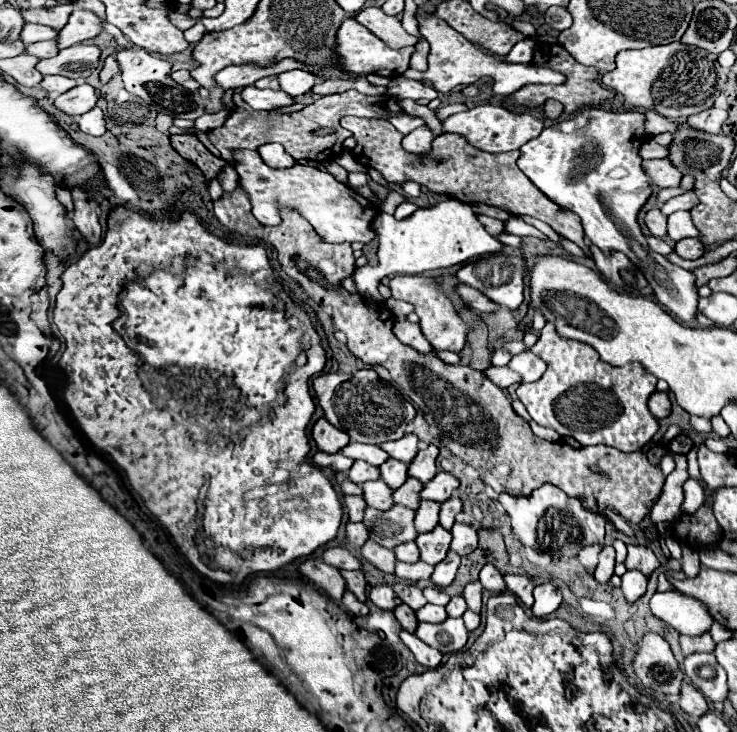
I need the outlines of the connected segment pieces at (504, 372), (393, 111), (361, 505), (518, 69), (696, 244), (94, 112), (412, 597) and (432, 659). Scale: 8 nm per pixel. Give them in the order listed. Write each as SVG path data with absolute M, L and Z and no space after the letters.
M491 367L491 369L485 371L485 375L487 375L489 381L493 381L495 385L499 385L501 389L507 389L507 387L511 387L511 385L521 383L519 373L515 373L515 371L509 369L509 367Z
M239 91L233 93L233 103L235 109L229 113L227 121L211 129L207 135L211 143L219 149L221 157L231 163L233 161L233 151L237 149L257 149L259 145L265 143L281 143L285 151L295 157L295 159L307 159L307 161L333 161L335 157L341 155L343 151L343 141L351 137L347 129L339 125L341 117L345 115L357 115L357 117L379 117L379 119L389 119L393 115L405 115L405 111L397 105L391 107L387 99L387 111L383 111L377 103L373 103L369 95L363 95L359 91L345 91L345 93L335 93L335 95L325 95L307 105L301 111L293 113L279 113L279 111L255 111L251 109L239 95Z
M345 497L345 509L349 515L349 521L363 521L363 513L365 513L365 497Z
M417 9L415 17L417 17L417 23L419 23L419 33L431 45L429 67L427 67L427 71L409 69L407 73L403 73L402 76L404 77L427 81L441 93L449 93L457 85L473 85L475 81L479 81L483 77L491 77L495 81L495 93L497 95L511 95L511 93L519 91L521 87L529 85L529 83L553 83L553 85L565 83L565 75L557 73L553 69L537 67L537 65L531 65L531 63L521 63L521 65L519 63L507 63L505 59L501 59L497 55L489 55L489 53L481 51L471 41L467 41L461 33L455 33L455 29L451 29L445 21L441 21L439 17L427 13L423 9Z
M681 239L675 245L675 253L683 259L699 259L705 253L705 245L699 239Z
M99 107L83 113L81 117L77 117L77 125L83 133L89 133L89 135L103 135L107 131L105 127L105 115Z
M401 583L401 585L397 585L395 587L395 591L397 591L397 595L399 595L399 599L403 601L403 603L407 603L411 609L421 609L425 603L427 603L427 599L423 597L423 591L415 585L415 583Z
M401 631L401 639L403 639L403 643L411 649L411 653L413 653L415 659L417 659L417 663L421 663L421 665L425 665L425 667L429 667L429 669L433 669L433 667L437 667L437 665L441 663L443 653L437 651L437 649L433 649L433 647L429 647L427 643L423 643L415 633Z

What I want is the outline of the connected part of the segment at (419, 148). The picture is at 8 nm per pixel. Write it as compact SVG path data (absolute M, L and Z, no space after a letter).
M423 125L415 131L411 131L405 139L403 139L403 147L411 153L427 153L427 149L431 149L431 141L435 139L435 133Z

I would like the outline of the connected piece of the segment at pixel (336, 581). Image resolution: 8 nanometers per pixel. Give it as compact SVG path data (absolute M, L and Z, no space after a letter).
M307 559L303 565L301 565L301 573L305 577L309 577L317 587L321 587L329 597L341 601L343 593L347 591L347 583L345 579L341 577L339 569L323 563L321 559Z

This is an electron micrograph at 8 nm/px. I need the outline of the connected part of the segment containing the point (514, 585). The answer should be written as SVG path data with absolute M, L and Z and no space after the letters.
M505 575L505 583L507 583L507 589L511 593L515 593L517 599L523 605L527 605L527 607L533 605L533 587L535 585L529 577L525 577L525 575Z

